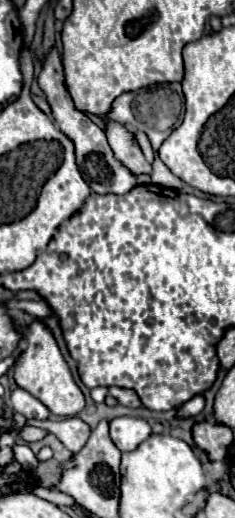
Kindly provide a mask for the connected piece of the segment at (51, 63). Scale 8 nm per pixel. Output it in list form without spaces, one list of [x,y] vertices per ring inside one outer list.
[[[52,48],[46,56],[46,62],[44,62],[44,68],[38,76],[38,84],[40,88],[46,92],[48,96],[48,102],[52,106],[52,116],[56,120],[56,126],[74,142],[76,146],[76,164],[80,168],[80,174],[82,178],[86,180],[86,184],[92,188],[92,192],[96,194],[126,194],[130,192],[134,186],[136,186],[136,176],[130,174],[112,154],[108,142],[106,142],[106,136],[104,136],[104,130],[100,126],[96,126],[86,114],[78,112],[72,104],[72,98],[66,90],[66,84],[64,84],[64,72],[62,72],[62,62],[60,62],[60,52],[56,48]]]

